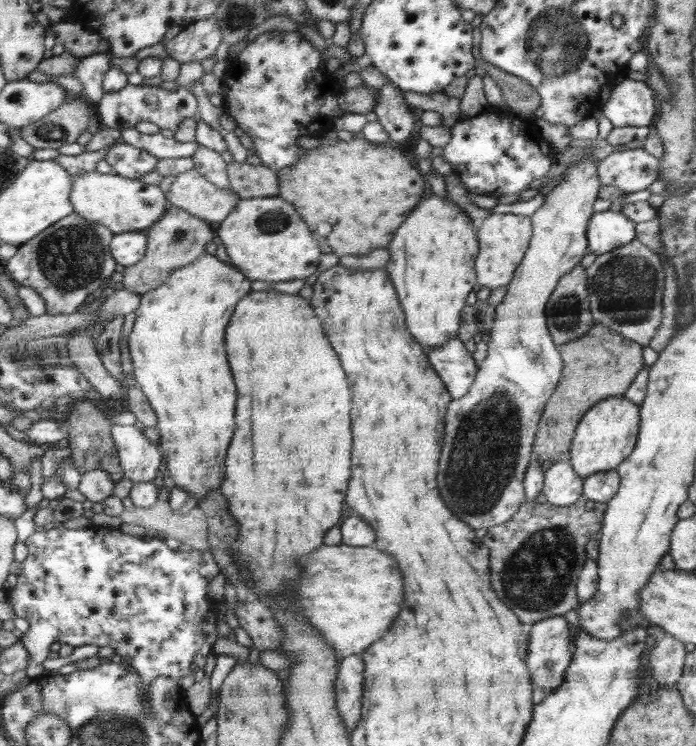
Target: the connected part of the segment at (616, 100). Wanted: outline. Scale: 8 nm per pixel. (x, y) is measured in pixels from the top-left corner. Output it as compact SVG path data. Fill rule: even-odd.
M625 77L607 92L601 112L614 127L650 127L657 107L646 82Z

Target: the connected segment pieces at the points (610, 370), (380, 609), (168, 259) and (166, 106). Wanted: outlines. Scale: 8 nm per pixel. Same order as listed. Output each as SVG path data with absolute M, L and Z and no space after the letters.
M595 323L592 330L588 331L588 336L582 336L572 344L559 345L558 349L563 357L563 376L543 411L535 436L533 456L538 457L540 462L556 462L562 454L570 452L580 419L596 403L623 395L635 376L644 369L640 343L628 340L600 323Z
M342 543L338 546L322 546L320 552L312 552L308 556L304 566L304 576L300 578L300 586L296 588L296 604L310 620L310 624L321 631L321 636L324 634L327 644L332 644L331 648L336 648L342 654L342 658L364 652L386 632L386 628L392 626L394 618L400 614L400 604L404 602L402 572L398 570L398 562L394 556L376 550L373 545L353 547Z
M174 206L168 208L167 214L148 230L147 237L146 254L139 263L124 269L122 281L124 287L140 296L166 281L170 271L188 265L196 257L204 255L207 244L212 240L217 241L209 222Z
M130 83L120 91L108 92L94 110L101 127L116 128L121 132L134 128L141 121L148 121L160 129L170 129L175 132L180 122L194 117L197 112L195 96L191 90L182 87L177 87L176 90L165 90L160 85L131 85Z

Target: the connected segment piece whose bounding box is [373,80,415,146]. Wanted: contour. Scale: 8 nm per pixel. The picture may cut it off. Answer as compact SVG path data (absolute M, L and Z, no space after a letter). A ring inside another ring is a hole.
M388 80L379 90L381 100L373 111L378 115L377 122L384 128L390 141L402 146L412 138L415 120L399 90L396 84Z

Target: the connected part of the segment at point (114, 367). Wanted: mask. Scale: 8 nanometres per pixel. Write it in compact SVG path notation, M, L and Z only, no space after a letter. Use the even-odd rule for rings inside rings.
M117 316L110 320L100 336L96 338L95 348L101 356L100 360L106 371L117 380L122 379L122 364L120 361L120 338L124 316Z

